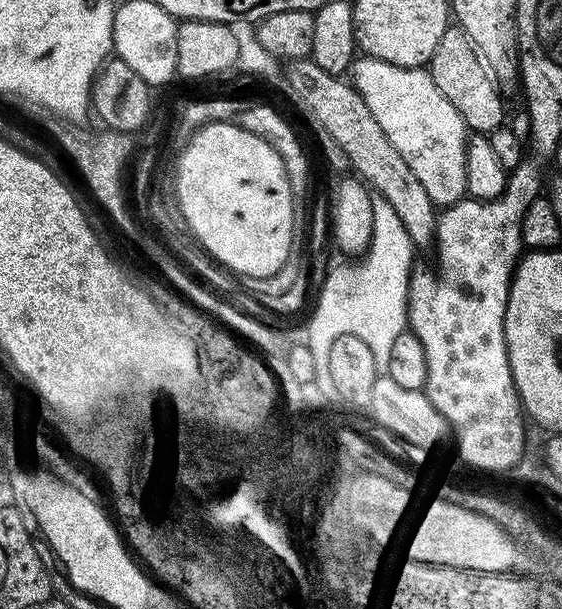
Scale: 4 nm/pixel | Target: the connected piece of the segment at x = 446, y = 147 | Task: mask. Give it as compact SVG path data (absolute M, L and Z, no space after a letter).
M361 56L353 63L352 74L352 85L356 86L363 96L367 108L371 108L371 116L375 116L375 120L379 120L379 128L383 128L387 140L391 140L391 144L395 144L399 156L403 156L403 160L407 160L407 168L411 168L411 172L415 172L419 184L423 184L427 196L431 196L433 205L438 208L453 206L466 197L465 143L467 127L463 116L459 116L459 112L455 112L453 105L447 101L447 96L443 96L443 92L439 92L439 88L435 88L435 80L431 80L428 69L416 66L403 68L395 64L387 64L378 58Z

